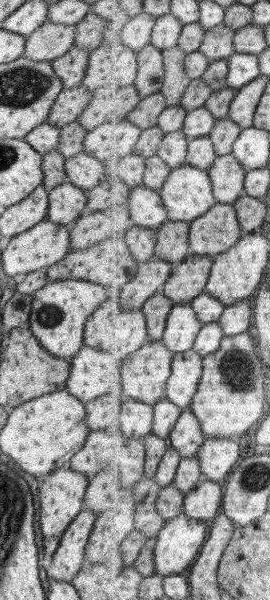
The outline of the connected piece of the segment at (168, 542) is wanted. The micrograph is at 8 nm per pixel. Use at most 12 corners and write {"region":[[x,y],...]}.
{"region":[[188,513],[158,535],[157,570],[189,573],[212,524]]}

